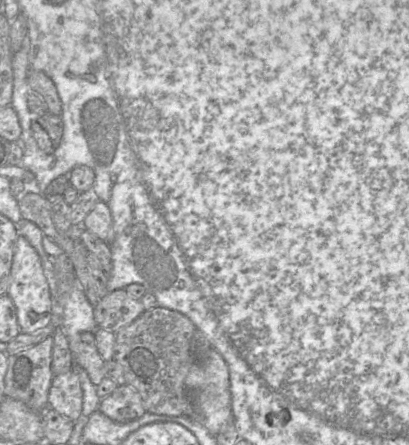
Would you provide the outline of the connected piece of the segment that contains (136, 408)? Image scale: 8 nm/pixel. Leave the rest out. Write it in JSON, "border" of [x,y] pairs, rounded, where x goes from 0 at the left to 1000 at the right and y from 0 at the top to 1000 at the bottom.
{"border":[[[315,863],[289,865],[271,885],[252,892],[240,921],[296,951],[337,942],[357,926],[342,883]]]}

